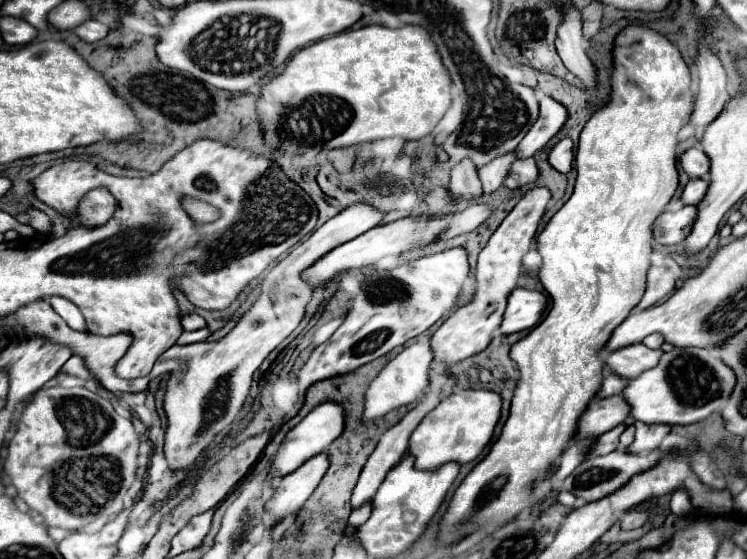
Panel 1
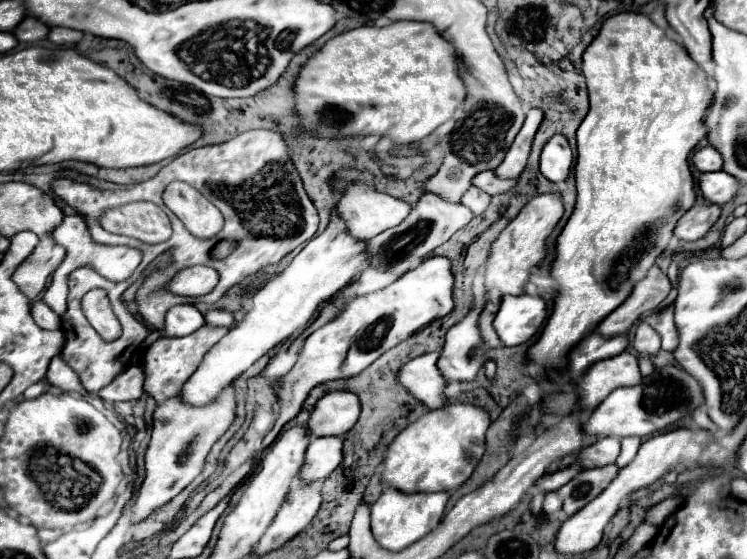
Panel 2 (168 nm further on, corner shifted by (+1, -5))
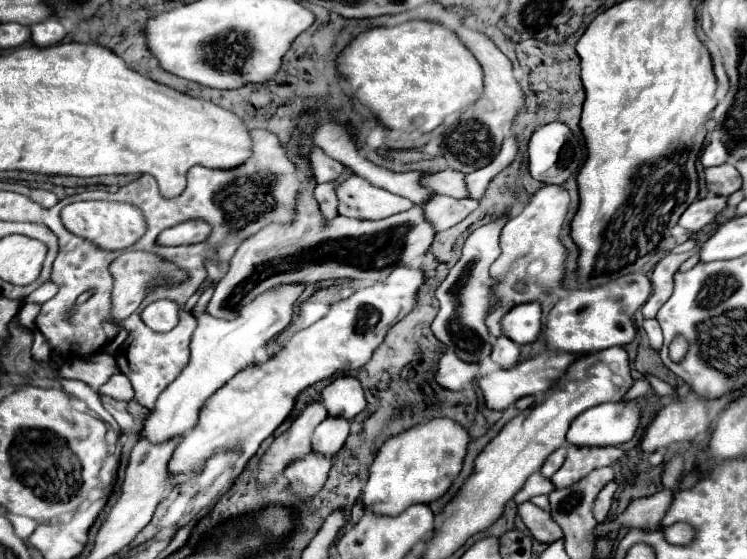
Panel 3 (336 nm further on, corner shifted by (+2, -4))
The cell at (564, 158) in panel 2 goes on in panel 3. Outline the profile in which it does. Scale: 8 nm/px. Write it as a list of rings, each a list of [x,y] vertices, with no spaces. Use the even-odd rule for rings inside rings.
[[[551,122],[551,124],[539,126],[529,140],[531,176],[539,182],[545,182],[545,184],[565,184],[569,180],[569,176],[573,176],[581,170],[585,158],[587,158],[585,142],[579,136],[575,136],[571,132],[571,128],[563,122]]]

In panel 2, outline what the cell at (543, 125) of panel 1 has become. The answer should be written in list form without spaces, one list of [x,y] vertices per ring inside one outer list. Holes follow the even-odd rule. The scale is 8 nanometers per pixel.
[[[536,107],[530,109],[518,137],[514,139],[510,151],[506,153],[504,163],[496,169],[498,177],[506,177],[506,179],[508,177],[518,177],[524,171],[524,167],[528,163],[530,149],[532,149],[532,141],[534,141],[534,135],[536,135],[540,123],[542,123],[542,109],[536,109]]]

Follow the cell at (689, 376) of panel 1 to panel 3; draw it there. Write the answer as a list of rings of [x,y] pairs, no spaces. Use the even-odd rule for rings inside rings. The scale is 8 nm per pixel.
[[[633,402],[589,408],[571,422],[567,442],[577,448],[605,448],[629,442],[639,426],[639,410]]]

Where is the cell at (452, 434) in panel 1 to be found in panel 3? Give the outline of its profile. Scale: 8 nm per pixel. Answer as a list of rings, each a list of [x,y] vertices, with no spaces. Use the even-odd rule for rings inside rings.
[[[447,418],[417,424],[389,438],[371,464],[371,474],[361,496],[363,508],[379,516],[399,516],[413,504],[431,504],[441,498],[461,472],[469,440],[467,430]]]

